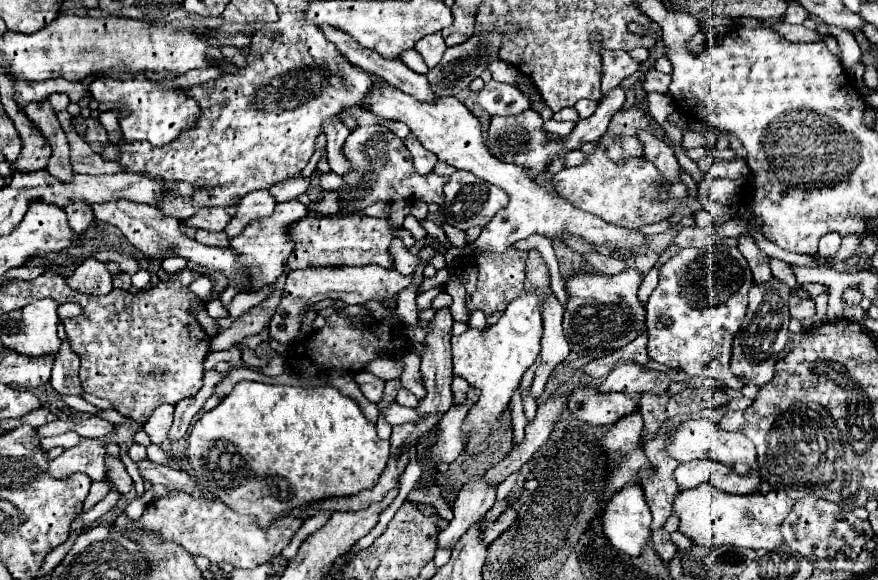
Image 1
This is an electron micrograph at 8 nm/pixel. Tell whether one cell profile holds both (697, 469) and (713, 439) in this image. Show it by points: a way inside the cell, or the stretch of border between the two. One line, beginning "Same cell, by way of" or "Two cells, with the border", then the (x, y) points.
Two cells, with the border (679, 463), (710, 459), (729, 463), (737, 473), (745, 474), (749, 469), (759, 469)

